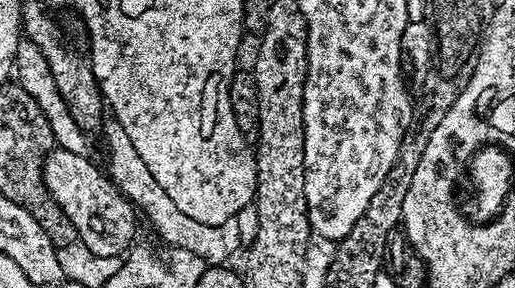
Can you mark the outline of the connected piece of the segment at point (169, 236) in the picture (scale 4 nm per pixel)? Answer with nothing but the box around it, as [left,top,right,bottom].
[106,127,244,267]

